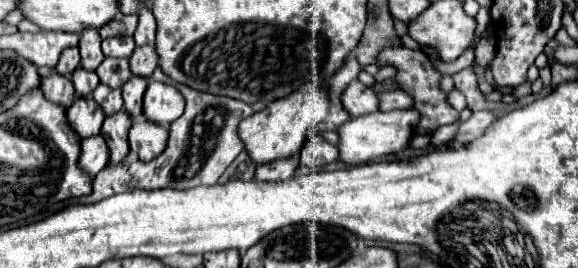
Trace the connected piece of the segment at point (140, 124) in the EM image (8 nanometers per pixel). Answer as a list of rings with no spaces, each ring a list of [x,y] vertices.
[[[144,117],[134,119],[130,129],[130,149],[138,153],[140,161],[150,161],[162,153],[168,143],[168,129],[146,121]]]

